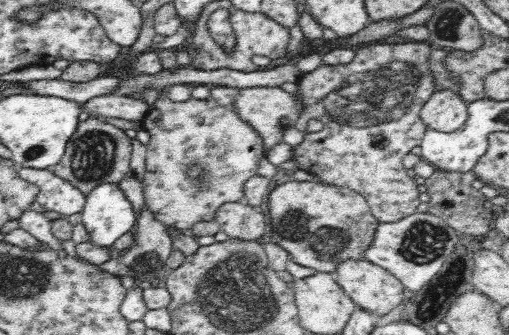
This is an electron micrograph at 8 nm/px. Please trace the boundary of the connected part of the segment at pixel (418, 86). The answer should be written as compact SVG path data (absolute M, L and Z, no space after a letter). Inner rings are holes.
M428 40L425 41L410 41L410 42L402 42L402 43L396 43L396 44L362 44L360 47L358 47L357 51L355 51L355 57L350 63L347 64L338 64L338 65L320 65L318 68L313 70L312 72L303 73L303 75L299 78L299 81L297 82L298 85L298 92L301 94L301 104L303 104L303 109L299 112L298 120L296 121L295 127L297 130L302 132L303 139L301 140L301 144L298 144L298 146L292 147L292 155L291 160L296 163L296 166L298 166L299 169L307 170L308 172L313 173L314 175L318 175L320 177L320 182L326 183L327 185L334 185L339 187L346 187L348 189L352 189L358 193L360 193L368 203L368 206L370 207L371 213L379 220L379 222L396 222L398 220L402 220L402 218L406 216L410 216L411 214L414 214L416 212L416 208L418 208L418 205L421 203L420 198L418 195L420 192L420 185L421 182L415 181L412 177L408 176L406 173L407 169L402 165L402 158L406 156L408 153L411 152L411 150L414 147L420 146L422 143L422 137L424 136L425 130L427 129L427 126L423 123L422 117L419 114L422 114L422 107L425 104L425 102L430 98L431 94L433 93L433 87L434 87L434 77L432 73L430 72L430 69L428 69L428 57L430 56L430 52L432 52L432 48L430 45L428 45ZM310 120L320 120L323 124L323 129L318 132L308 132L308 122Z

